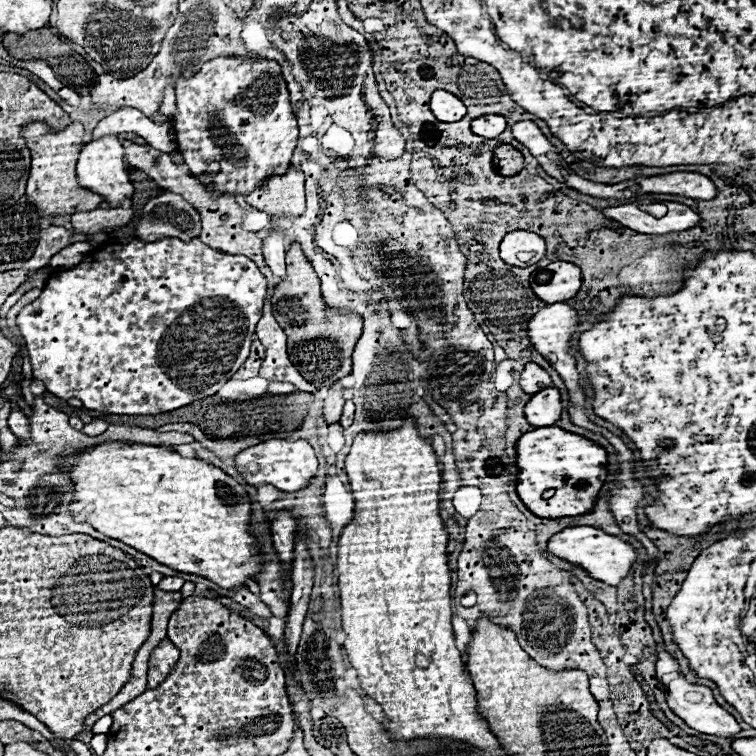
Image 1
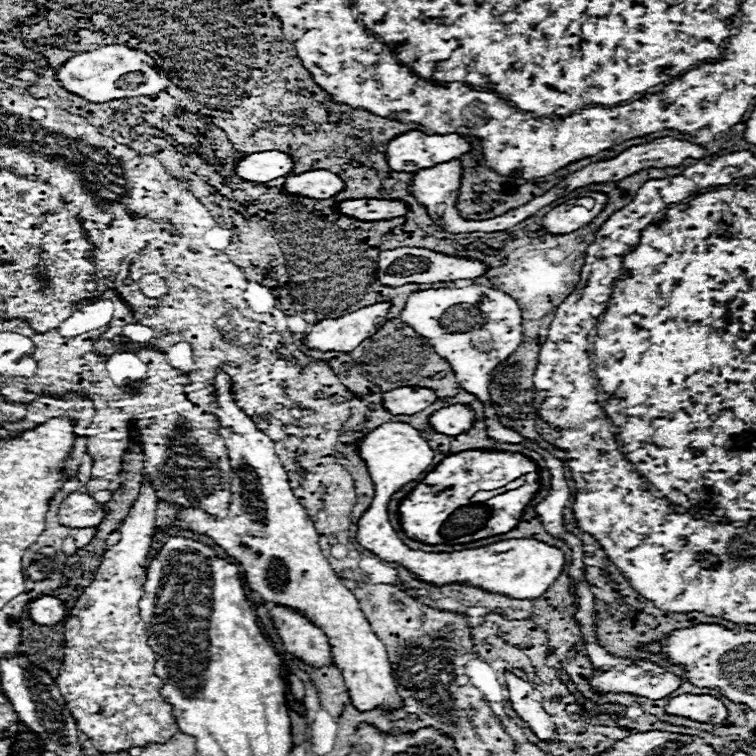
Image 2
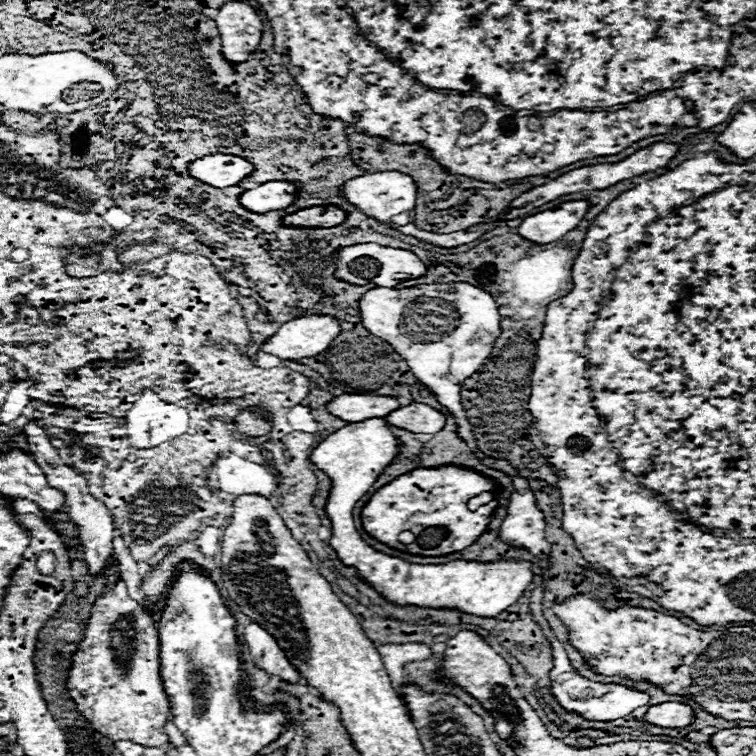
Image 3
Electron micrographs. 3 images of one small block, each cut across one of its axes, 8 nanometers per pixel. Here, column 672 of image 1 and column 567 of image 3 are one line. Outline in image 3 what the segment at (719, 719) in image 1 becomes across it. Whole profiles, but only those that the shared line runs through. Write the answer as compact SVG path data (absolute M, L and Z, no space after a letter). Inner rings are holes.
M554 664L554 668L550 670L550 692L552 696L558 700L558 704L568 710L574 712L586 720L596 720L596 722L610 722L616 718L624 718L630 712L634 712L636 708L648 704L648 694L642 692L634 692L626 686L620 684L600 684L600 682L592 682L586 680L582 676L576 674L576 670L570 664Z

